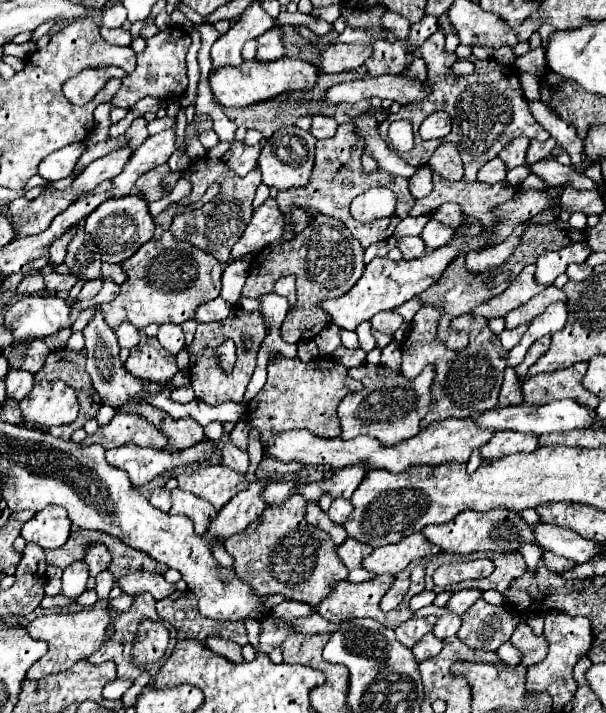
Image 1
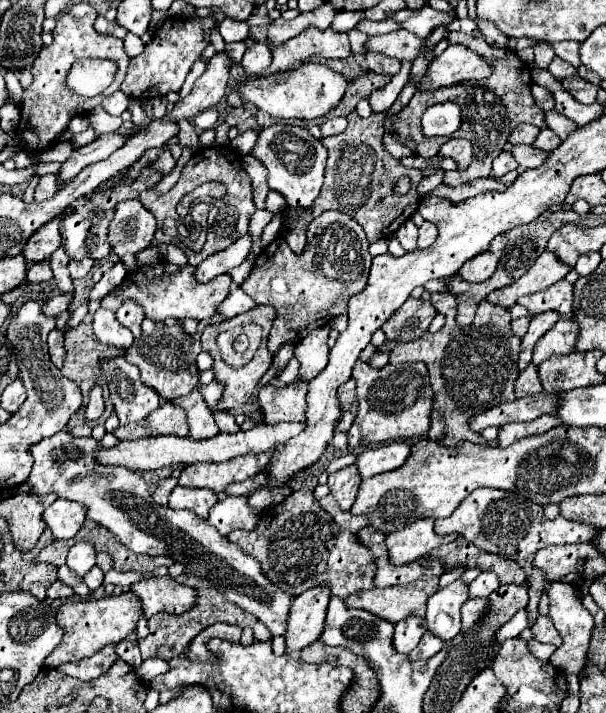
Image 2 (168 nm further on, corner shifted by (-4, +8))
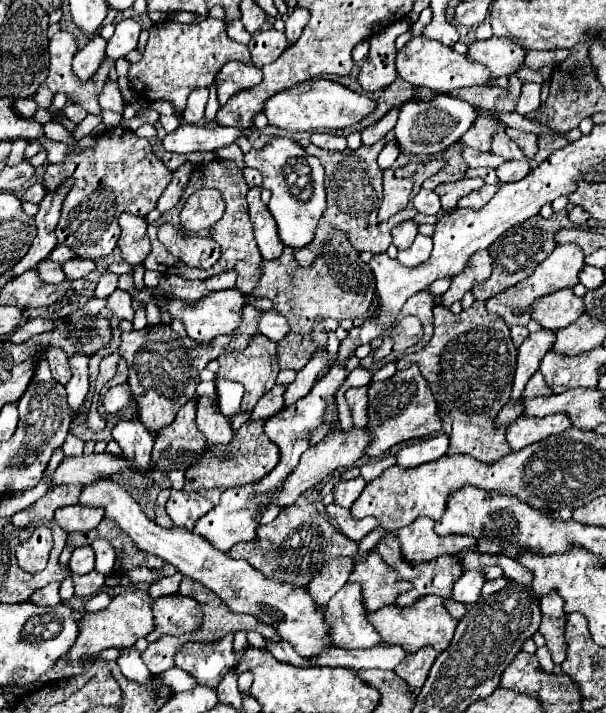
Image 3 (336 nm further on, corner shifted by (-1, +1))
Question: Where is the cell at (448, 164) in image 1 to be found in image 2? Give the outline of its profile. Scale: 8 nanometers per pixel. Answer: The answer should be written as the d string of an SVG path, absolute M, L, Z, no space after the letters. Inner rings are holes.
M450 138L446 144L440 146L438 154L452 158L458 164L458 168L464 170L470 166L470 160L472 160L472 144L462 138Z

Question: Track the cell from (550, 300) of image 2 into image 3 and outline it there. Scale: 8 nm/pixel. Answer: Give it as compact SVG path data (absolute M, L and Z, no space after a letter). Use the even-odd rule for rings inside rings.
M561 289L555 295L545 295L533 305L533 319L549 331L559 331L585 313L585 301L571 289Z

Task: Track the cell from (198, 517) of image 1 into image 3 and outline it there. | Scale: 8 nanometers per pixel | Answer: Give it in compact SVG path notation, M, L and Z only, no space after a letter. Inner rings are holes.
M171 491L171 497L167 501L167 515L177 527L185 527L187 531L193 529L195 521L203 515L207 515L213 509L213 503L199 493L189 491Z

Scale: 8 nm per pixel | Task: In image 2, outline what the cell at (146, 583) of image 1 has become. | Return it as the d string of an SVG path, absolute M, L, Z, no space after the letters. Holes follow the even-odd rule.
M146 576L130 586L144 604L144 616L150 618L156 612L184 614L196 604L196 592L190 586L178 584L168 576Z

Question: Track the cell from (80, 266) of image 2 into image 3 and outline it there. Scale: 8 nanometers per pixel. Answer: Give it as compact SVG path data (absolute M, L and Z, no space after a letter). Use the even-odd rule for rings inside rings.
M69 259L63 263L63 271L67 279L81 279L87 277L95 269L95 263L89 259Z

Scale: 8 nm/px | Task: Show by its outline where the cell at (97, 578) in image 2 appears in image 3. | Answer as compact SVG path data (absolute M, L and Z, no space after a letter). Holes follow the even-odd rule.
M91 571L89 575L77 575L73 573L73 585L75 585L75 597L89 597L95 595L101 585L103 585L105 577L97 571Z

